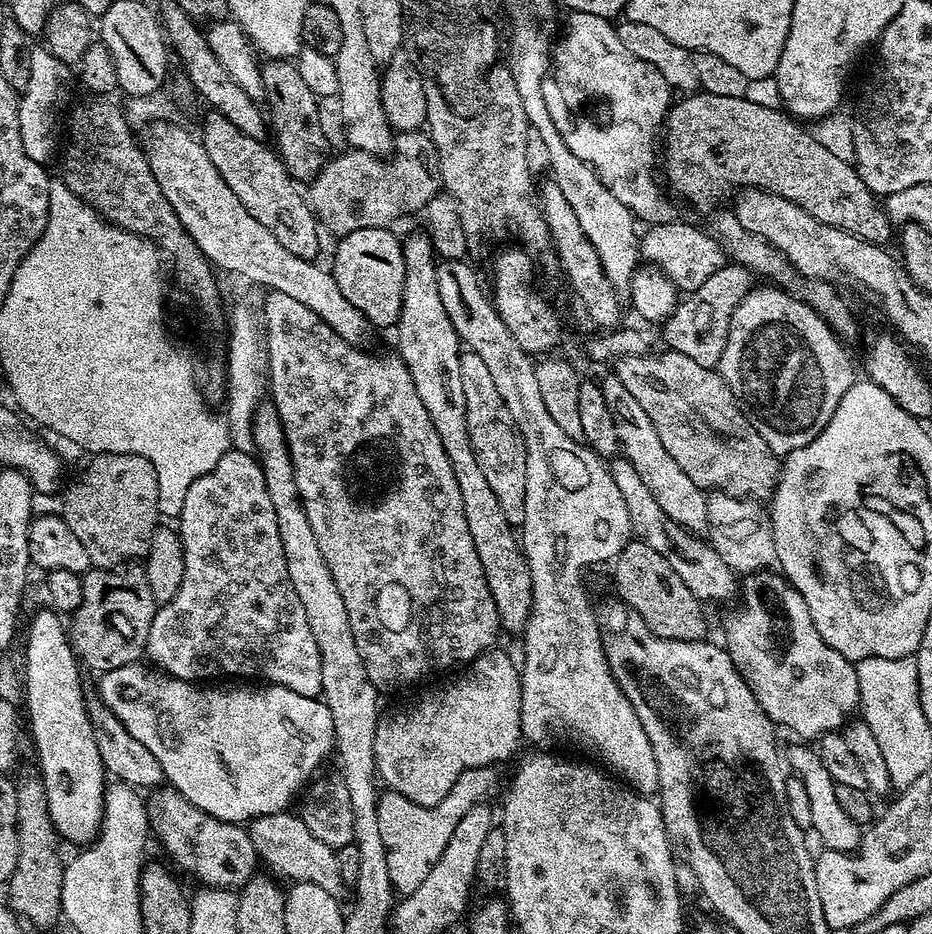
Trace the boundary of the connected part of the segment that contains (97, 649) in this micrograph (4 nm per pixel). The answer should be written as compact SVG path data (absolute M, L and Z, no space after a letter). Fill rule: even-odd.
M89 567L82 576L82 606L78 606L78 610L71 617L72 624L70 620L72 647L83 667L85 669L93 668L96 674L103 674L110 670L118 670L118 666L137 663L145 655L150 634L150 622L154 622L157 607L154 594L150 594L150 582L146 582L143 567Z

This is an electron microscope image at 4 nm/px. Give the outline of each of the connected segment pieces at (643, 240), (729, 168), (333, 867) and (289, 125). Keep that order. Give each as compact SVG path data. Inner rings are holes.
M653 224L648 233L639 237L640 255L651 267L660 269L661 274L681 293L698 290L714 270L726 263L726 253L711 231L703 232L692 224Z
M697 90L677 99L668 109L668 119L662 129L662 176L668 179L666 188L673 197L681 196L686 203L698 208L708 208L728 195L729 199L739 189L756 187L789 199L819 222L841 228L868 243L884 246L894 236L893 221L851 163L830 154L815 140L813 133L787 111L758 106L745 98L722 98L722 94Z
M285 810L249 821L248 837L254 844L257 857L263 863L265 861L275 875L290 878L289 881L292 882L312 882L316 886L321 886L322 890L326 890L331 896L341 897L346 885L341 878L335 849L319 841L297 813L290 813L291 811Z
M265 59L260 64L260 86L263 99L268 99L266 116L270 121L270 136L276 139L274 149L286 171L296 182L311 182L319 174L324 161L329 159L328 136L320 121L318 98L306 86L302 74L298 74L295 63L288 60Z

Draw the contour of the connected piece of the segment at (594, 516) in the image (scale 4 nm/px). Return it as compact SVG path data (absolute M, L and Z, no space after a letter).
M463 258L441 259L437 263L438 295L442 298L442 307L446 309L446 315L450 317L461 345L467 351L478 354L478 358L482 358L482 363L490 369L494 387L498 389L502 402L506 402L506 410L510 410L510 418L514 418L514 426L526 446L526 482L522 505L524 533L521 531L518 539L530 570L532 613L522 633L525 662L520 674L521 737L527 743L529 740L532 744L544 744L547 740L564 740L569 736L582 747L593 748L625 785L641 794L655 793L660 783L650 738L646 738L646 730L642 730L642 722L638 722L634 706L630 706L626 694L622 694L618 682L612 677L600 637L598 612L594 604L592 608L588 592L580 581L584 568L600 564L603 560L615 561L617 554L633 539L625 499L609 472L609 465L591 448L564 433L558 427L558 422L554 422L554 417L546 411L533 357L522 350L518 342L514 342L514 334L506 330L506 322L498 314L491 295L485 285L484 288L480 285L479 274L467 262Z

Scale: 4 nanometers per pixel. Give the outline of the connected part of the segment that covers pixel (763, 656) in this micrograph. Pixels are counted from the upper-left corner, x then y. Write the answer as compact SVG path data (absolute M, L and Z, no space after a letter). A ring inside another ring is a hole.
M779 571L745 575L743 594L744 605L724 620L722 644L764 713L773 725L789 728L804 742L843 729L860 706L855 663L838 654L818 634L802 594Z

